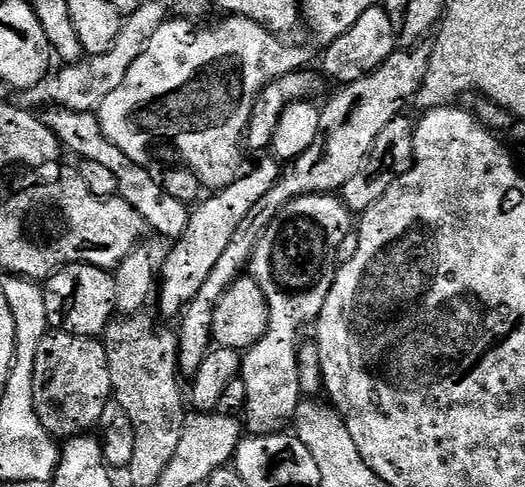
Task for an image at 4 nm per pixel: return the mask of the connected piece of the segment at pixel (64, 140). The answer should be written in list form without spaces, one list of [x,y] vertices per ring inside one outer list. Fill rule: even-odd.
[[[57,105],[50,107],[48,112],[43,112],[42,118],[44,124],[60,138],[61,144],[67,150],[69,147],[74,154],[80,155],[81,160],[89,159],[98,161],[98,165],[106,165],[106,169],[110,169],[110,173],[114,173],[120,186],[119,198],[134,205],[134,209],[138,209],[138,217],[142,217],[144,226],[149,232],[157,231],[162,238],[168,239],[167,241],[180,239],[188,224],[189,204],[170,197],[168,192],[164,191],[159,178],[155,174],[152,176],[147,171],[149,168],[145,164],[135,163],[130,161],[130,157],[126,157],[126,153],[122,153],[122,149],[118,149],[118,145],[114,145],[114,141],[110,141],[106,137],[100,124],[99,114],[91,111],[76,112],[74,109]]]

